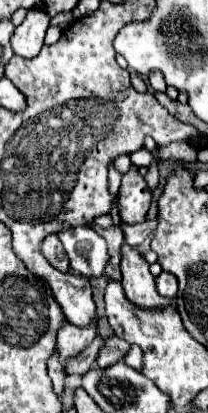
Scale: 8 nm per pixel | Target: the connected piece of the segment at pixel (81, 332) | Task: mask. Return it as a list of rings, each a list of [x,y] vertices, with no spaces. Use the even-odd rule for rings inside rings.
[[[94,320],[88,326],[76,326],[76,324],[66,322],[58,330],[58,340],[56,340],[56,346],[60,352],[60,362],[66,362],[70,356],[76,356],[94,338],[96,338],[96,322]]]

